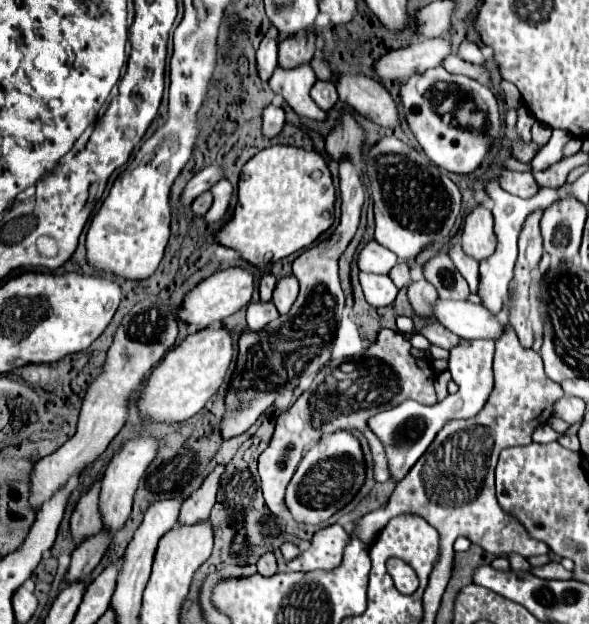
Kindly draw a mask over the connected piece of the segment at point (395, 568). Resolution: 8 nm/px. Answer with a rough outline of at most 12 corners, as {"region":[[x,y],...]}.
{"region":[[388,559],[388,573],[400,593],[414,593],[418,577],[408,563]]}

